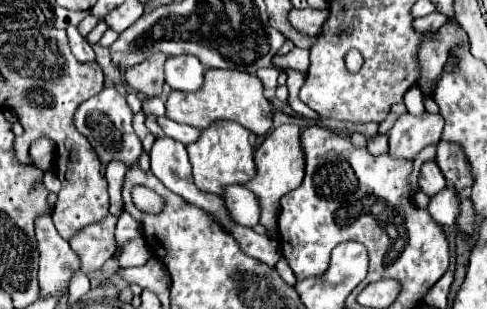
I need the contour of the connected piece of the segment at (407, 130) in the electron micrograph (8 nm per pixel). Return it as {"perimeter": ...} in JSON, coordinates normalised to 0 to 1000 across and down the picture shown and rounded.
{"perimeter":[[[871,362],[867,375],[830,369],[797,427],[801,505],[850,518],[867,479],[903,460],[908,414],[912,414],[908,375],[879,362]]]}

